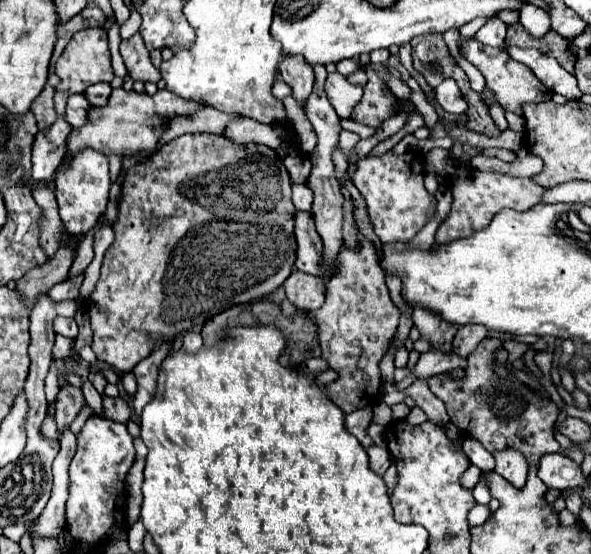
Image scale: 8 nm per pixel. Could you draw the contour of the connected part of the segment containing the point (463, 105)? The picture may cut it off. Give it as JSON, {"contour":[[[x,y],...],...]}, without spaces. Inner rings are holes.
{"contour":[[[443,80],[435,88],[435,98],[439,106],[449,114],[463,114],[467,110],[467,102],[459,90],[459,86],[453,80]]]}

